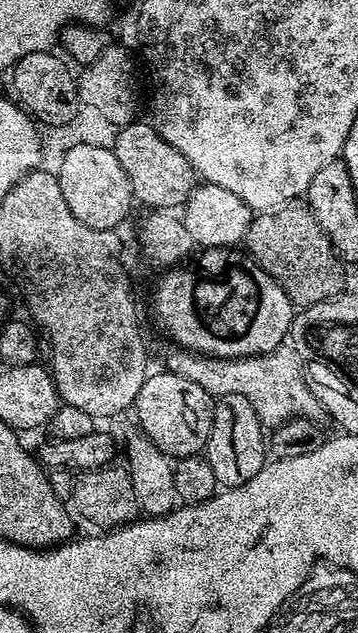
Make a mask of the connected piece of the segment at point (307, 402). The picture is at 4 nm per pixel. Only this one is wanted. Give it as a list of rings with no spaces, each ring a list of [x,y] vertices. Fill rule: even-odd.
[[[280,346],[260,356],[242,356],[236,360],[218,360],[216,356],[200,356],[186,350],[171,351],[175,352],[167,356],[166,371],[181,374],[181,378],[189,378],[189,382],[197,382],[197,386],[212,398],[229,394],[247,398],[264,429],[274,430],[286,420],[297,418],[316,422],[324,419],[324,409],[308,386],[302,360],[292,346]]]

